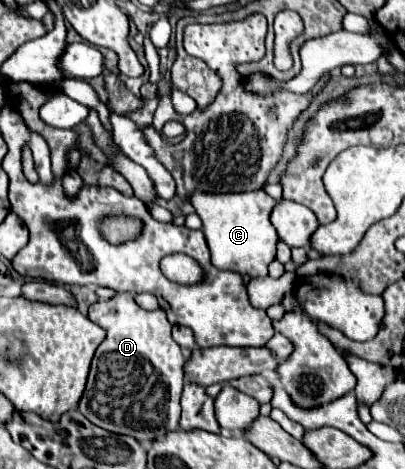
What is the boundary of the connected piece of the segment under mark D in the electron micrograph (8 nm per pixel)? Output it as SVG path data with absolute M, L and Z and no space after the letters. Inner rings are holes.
M118 293L110 301L96 301L94 305L90 305L88 317L106 331L106 339L100 343L92 359L86 391L78 405L80 413L98 427L104 427L106 431L130 435L146 445L156 439L164 439L168 431L176 431L180 421L180 395L186 359L182 357L180 345L170 335L172 325L168 323L166 313L162 309L146 311L136 305L130 293Z

